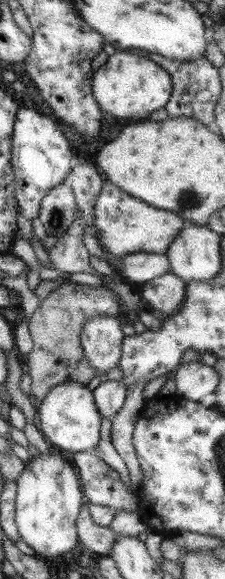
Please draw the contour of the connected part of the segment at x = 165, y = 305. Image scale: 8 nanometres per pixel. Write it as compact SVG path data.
M169 272L141 286L140 295L149 302L149 309L158 316L175 316L186 299L187 283Z

